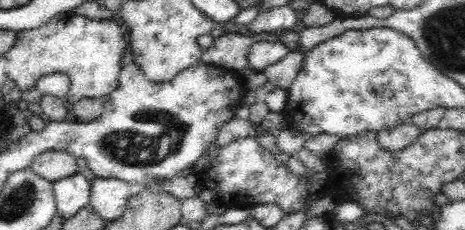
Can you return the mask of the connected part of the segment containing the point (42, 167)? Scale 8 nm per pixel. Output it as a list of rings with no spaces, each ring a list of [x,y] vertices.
[[[51,150],[36,156],[29,167],[37,176],[55,182],[79,171],[76,159],[68,152]]]

